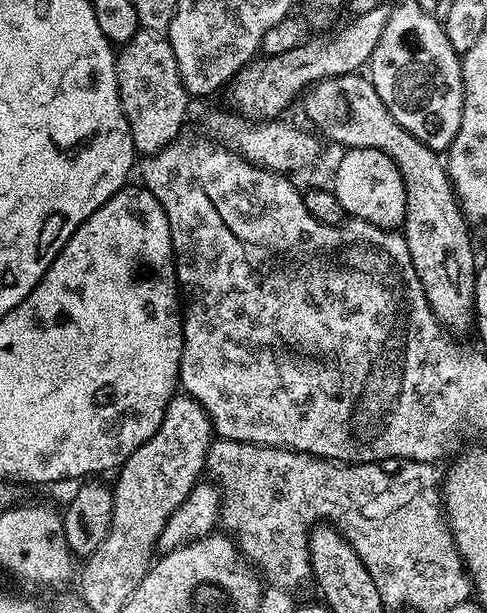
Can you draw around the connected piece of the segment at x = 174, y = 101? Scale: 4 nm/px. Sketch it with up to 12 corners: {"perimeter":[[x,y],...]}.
{"perimeter":[[138,30],[115,72],[136,152],[178,136],[189,96],[166,34]]}

